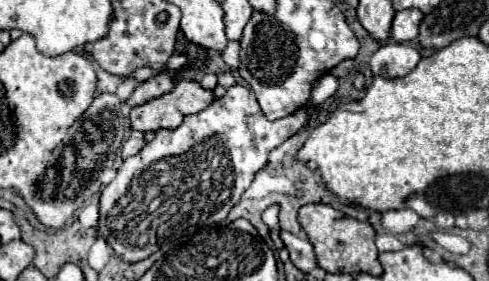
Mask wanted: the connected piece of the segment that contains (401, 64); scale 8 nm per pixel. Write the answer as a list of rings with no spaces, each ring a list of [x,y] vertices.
[[[387,43],[383,45],[369,61],[371,65],[371,73],[373,75],[383,75],[387,79],[395,79],[395,77],[403,77],[407,75],[411,69],[415,69],[415,65],[419,63],[421,55],[415,47],[407,45],[407,43]]]

